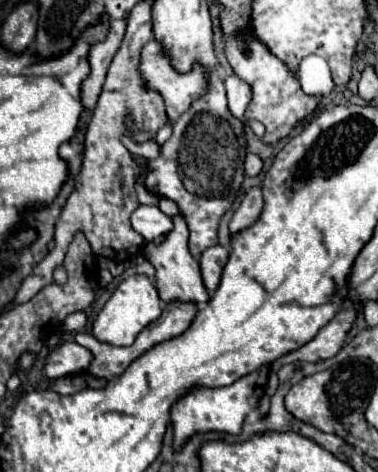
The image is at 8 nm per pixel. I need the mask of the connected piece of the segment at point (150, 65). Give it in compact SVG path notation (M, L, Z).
M151 40L143 52L141 52L141 62L139 62L139 72L141 72L141 78L145 82L145 90L153 90L153 92L159 92L165 100L165 108L167 108L167 116L171 118L169 125L163 126L157 133L155 141L159 144L166 142L173 132L173 124L175 120L191 106L191 102L195 102L201 94L205 94L205 88L207 88L207 82L205 82L205 70L201 66L195 66L191 72L187 74L179 74L173 70L169 58L163 54L163 48L159 42Z

